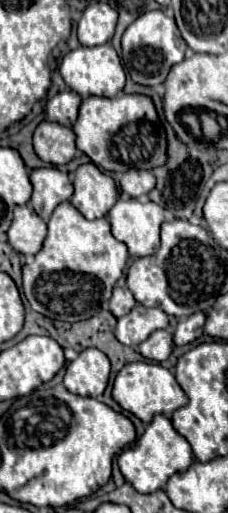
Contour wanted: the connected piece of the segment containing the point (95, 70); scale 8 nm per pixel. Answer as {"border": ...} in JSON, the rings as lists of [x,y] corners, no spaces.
{"border":[[[107,42],[107,44],[101,44],[101,46],[91,46],[91,48],[75,48],[71,50],[61,66],[59,66],[59,72],[65,80],[65,84],[77,92],[81,98],[87,98],[87,96],[105,96],[105,98],[113,98],[117,96],[123,86],[125,86],[125,70],[121,66],[121,60],[115,52],[115,48]]]}

